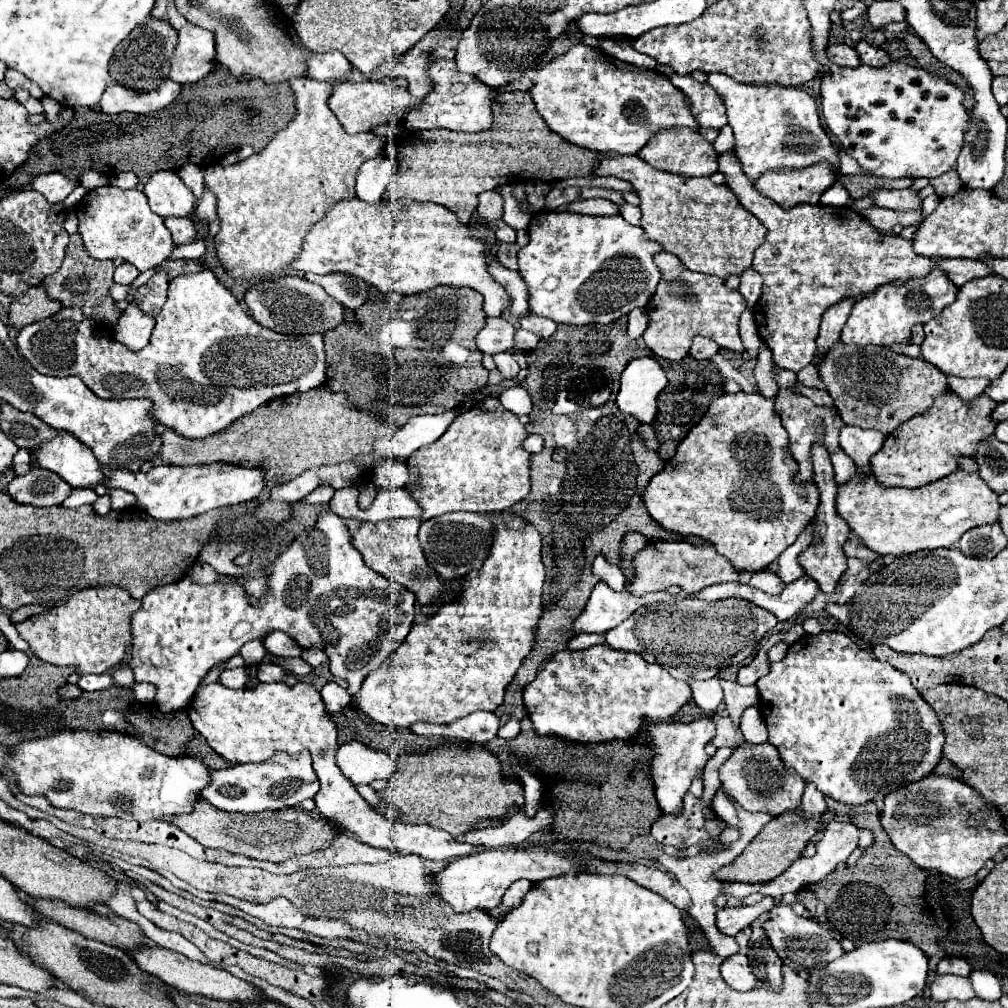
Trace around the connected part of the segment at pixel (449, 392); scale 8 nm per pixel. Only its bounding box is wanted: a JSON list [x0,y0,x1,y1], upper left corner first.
[324,286,488,424]

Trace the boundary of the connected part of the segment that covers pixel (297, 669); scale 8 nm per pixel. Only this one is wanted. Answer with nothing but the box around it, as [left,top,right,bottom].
[266,654,312,676]

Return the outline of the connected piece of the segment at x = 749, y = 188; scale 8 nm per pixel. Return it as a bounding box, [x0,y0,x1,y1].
[718,152,992,372]

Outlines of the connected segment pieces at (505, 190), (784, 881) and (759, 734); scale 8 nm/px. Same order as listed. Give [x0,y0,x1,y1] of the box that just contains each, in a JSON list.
[[498,184,532,230],[724,822,872,904],[740,706,768,744]]

